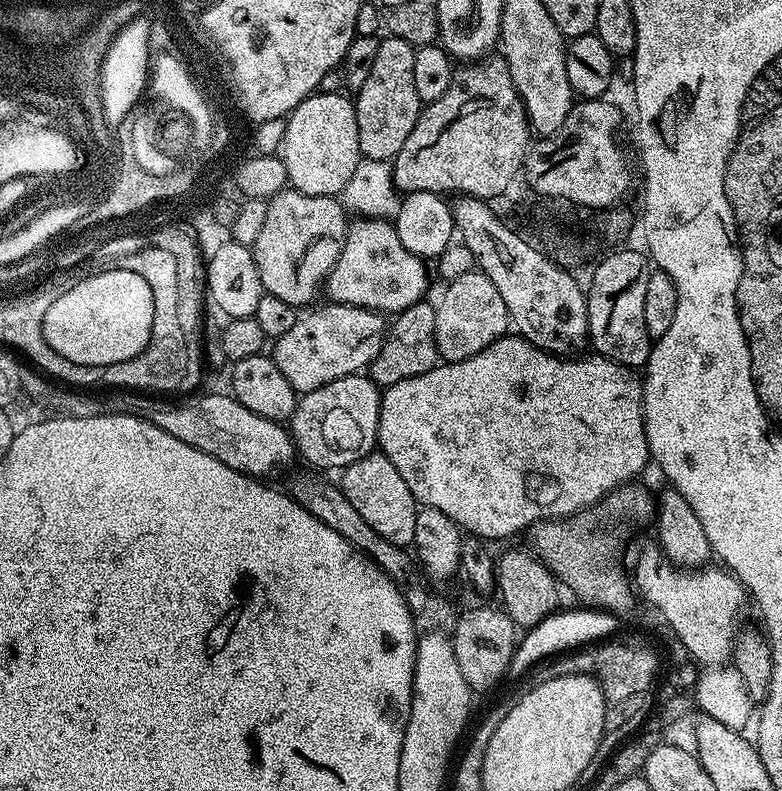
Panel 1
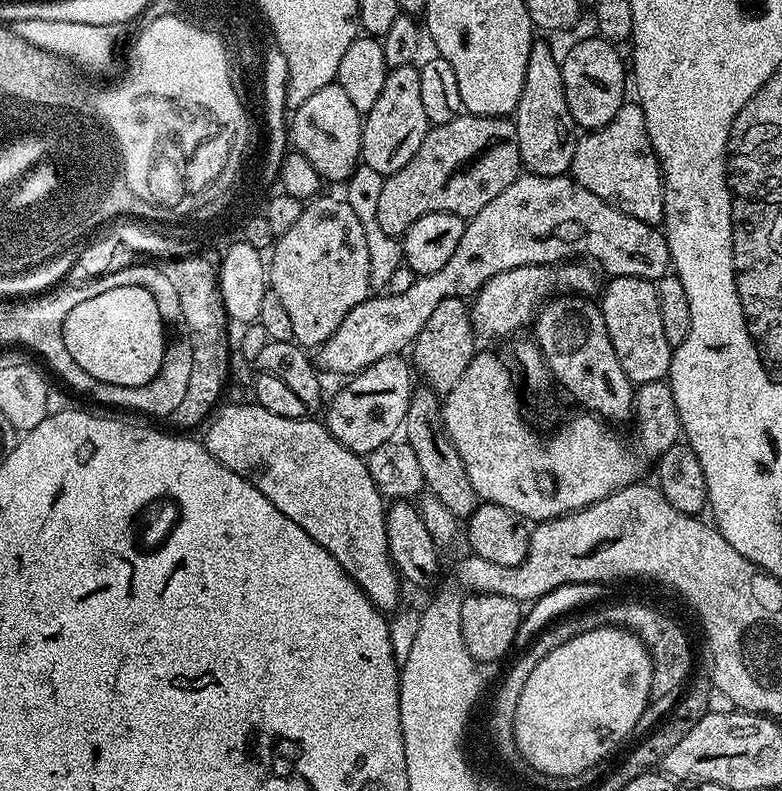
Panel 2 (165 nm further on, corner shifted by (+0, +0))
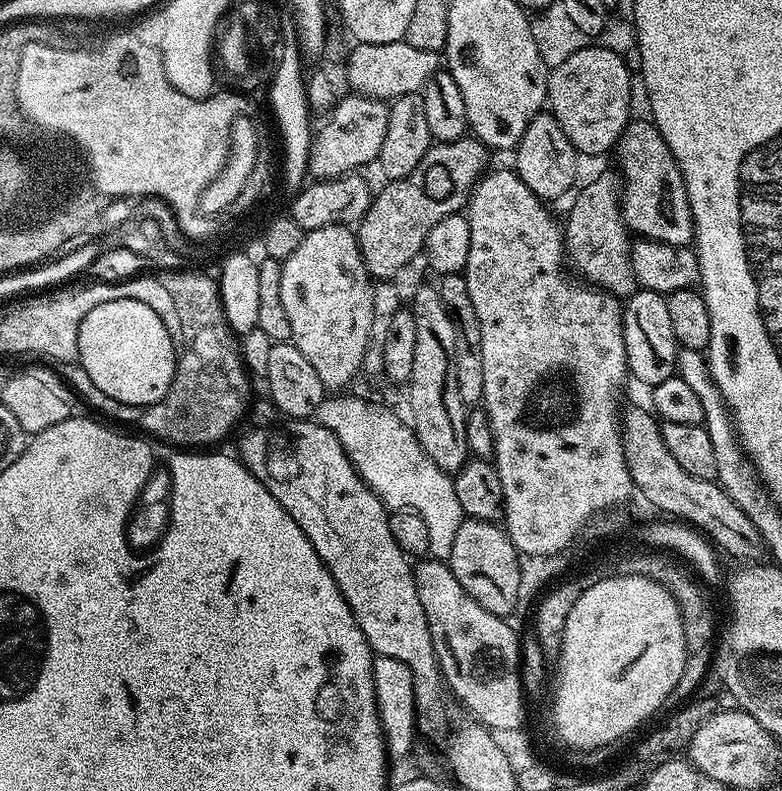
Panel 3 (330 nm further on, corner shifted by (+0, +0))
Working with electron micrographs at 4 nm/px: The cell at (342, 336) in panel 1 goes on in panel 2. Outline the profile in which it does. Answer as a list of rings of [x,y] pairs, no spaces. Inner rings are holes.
[[[521,174],[517,176],[514,182],[510,182],[510,186],[506,186],[506,190],[502,190],[502,194],[498,194],[498,198],[494,198],[494,202],[486,202],[486,206],[482,206],[482,210],[478,210],[478,214],[471,217],[471,219],[465,223],[462,238],[459,240],[458,246],[454,250],[454,254],[450,254],[446,266],[442,266],[442,270],[434,270],[434,274],[430,274],[429,276],[416,276],[415,279],[413,279],[413,284],[410,285],[409,288],[404,288],[401,292],[394,293],[393,296],[384,296],[388,294],[369,295],[368,299],[363,300],[358,306],[354,306],[354,310],[350,310],[350,314],[346,314],[346,318],[342,318],[342,326],[338,326],[338,330],[334,330],[334,334],[330,334],[330,338],[326,338],[326,342],[315,349],[315,363],[323,370],[336,372],[341,378],[351,378],[355,376],[356,373],[361,372],[366,366],[378,362],[378,358],[386,358],[387,356],[395,356],[403,353],[405,349],[418,338],[422,326],[426,326],[430,314],[434,314],[435,308],[438,307],[438,302],[442,302],[446,298],[475,297],[476,293],[480,291],[480,287],[490,278],[494,278],[494,274],[509,272],[512,268],[521,268],[527,264],[576,262],[581,258],[587,258],[593,265],[599,266],[601,269],[604,267],[605,270],[608,271],[607,275],[609,277],[633,276],[634,278],[642,278],[643,280],[650,280],[653,282],[659,280],[661,276],[669,275],[670,265],[672,263],[670,250],[666,246],[666,238],[659,227],[647,224],[646,222],[638,222],[638,218],[630,218],[630,214],[622,214],[622,210],[614,210],[614,206],[602,202],[602,198],[598,198],[598,194],[590,194],[590,190],[586,190],[581,184],[577,184],[576,181],[572,179],[571,175],[534,176],[531,174]]]

